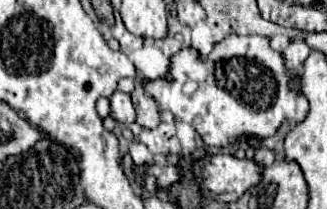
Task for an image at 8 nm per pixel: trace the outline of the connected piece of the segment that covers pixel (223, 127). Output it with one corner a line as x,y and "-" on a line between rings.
229,35
215,45
215,49
205,61
199,61
195,49
183,49
171,59
171,77
171,83
163,79
149,81
145,85
147,93
157,101
159,109
169,109
177,121
193,125
197,133
203,137
203,141
211,147
231,145
239,135
271,137
283,121
299,123
309,113
307,99
287,87
291,73
285,69
281,53
273,51
265,37

